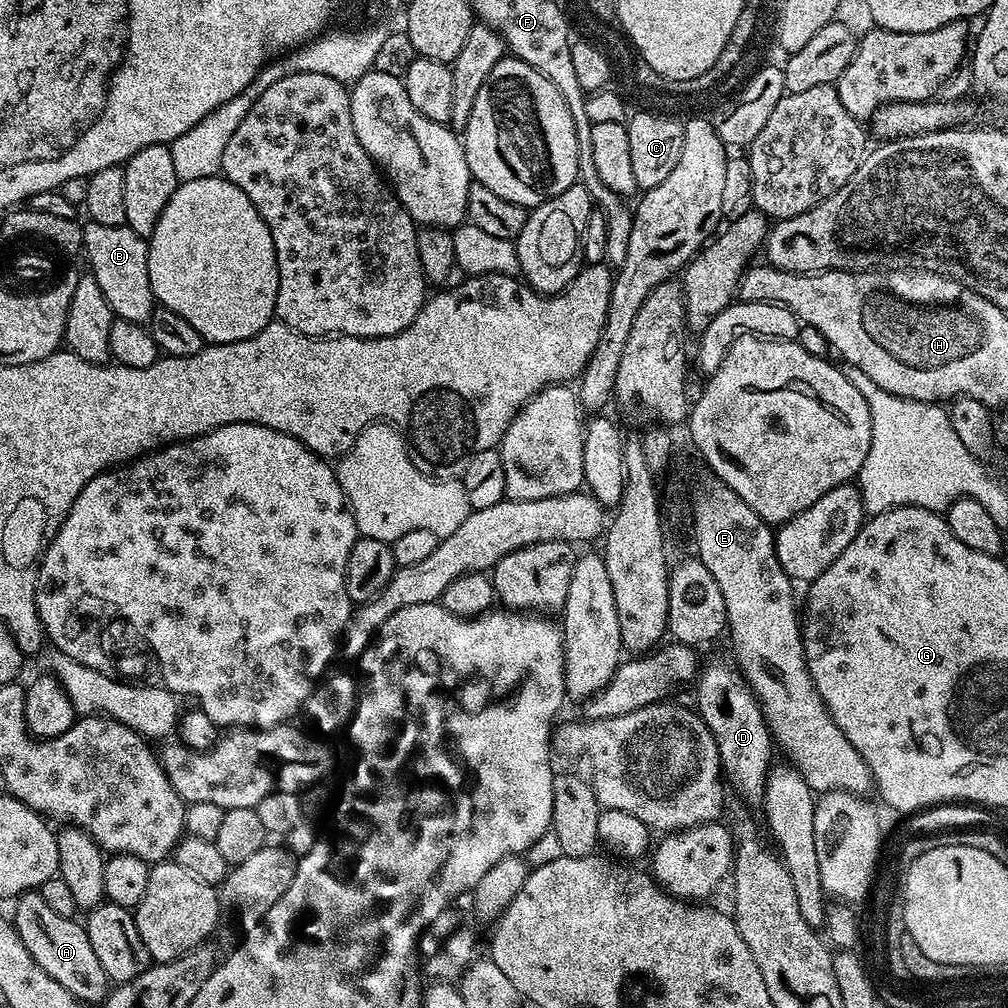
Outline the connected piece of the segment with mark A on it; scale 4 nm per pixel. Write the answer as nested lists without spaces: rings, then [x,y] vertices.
[[[39,890],[21,892],[16,904],[16,916],[14,923],[16,933],[22,938],[26,950],[37,960],[44,969],[70,994],[74,994],[85,1005],[103,1005],[108,999],[110,981],[106,970],[102,968],[102,962],[98,960],[98,954],[94,954],[94,946],[90,944],[88,929],[79,919],[62,918],[62,914],[56,913],[42,898]]]

